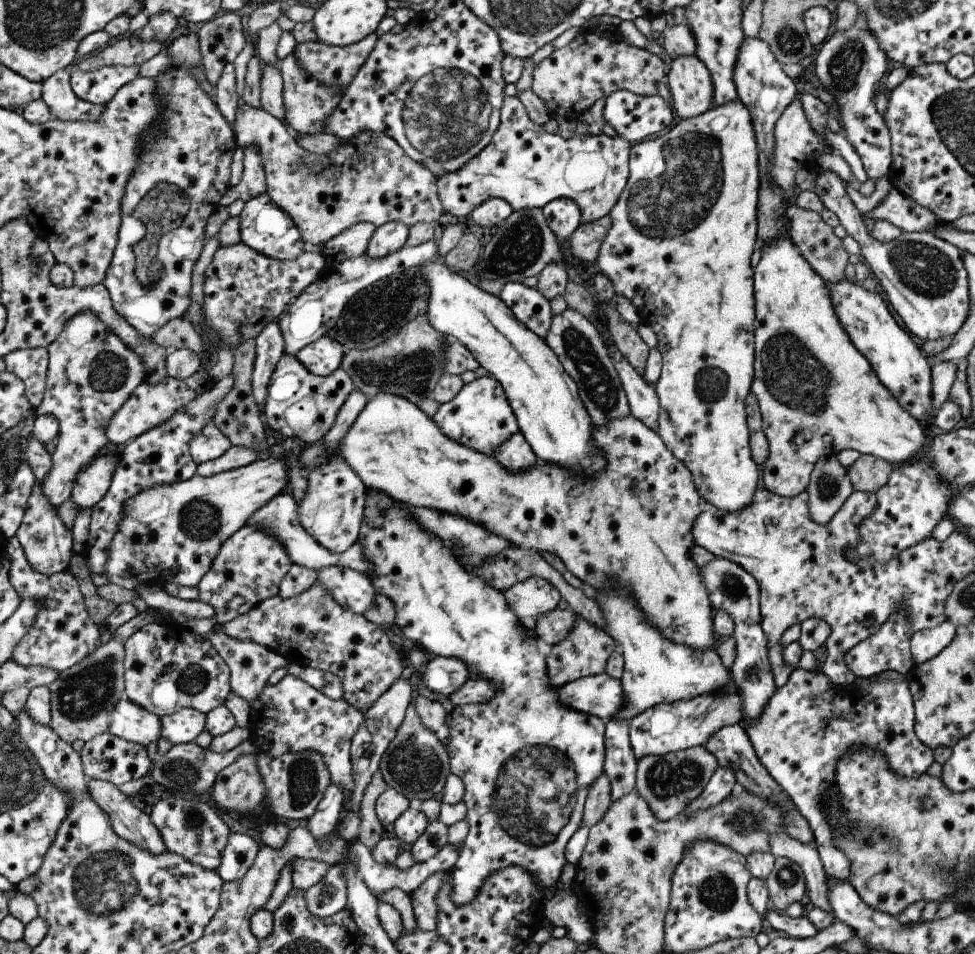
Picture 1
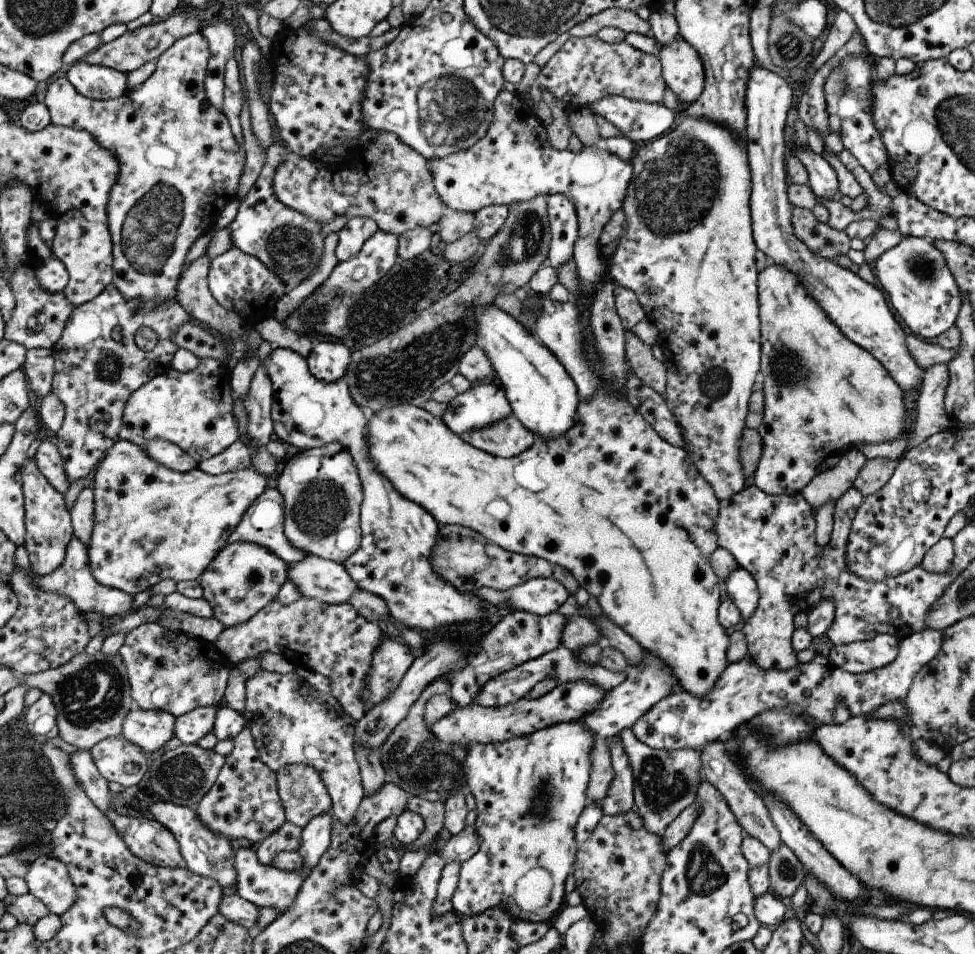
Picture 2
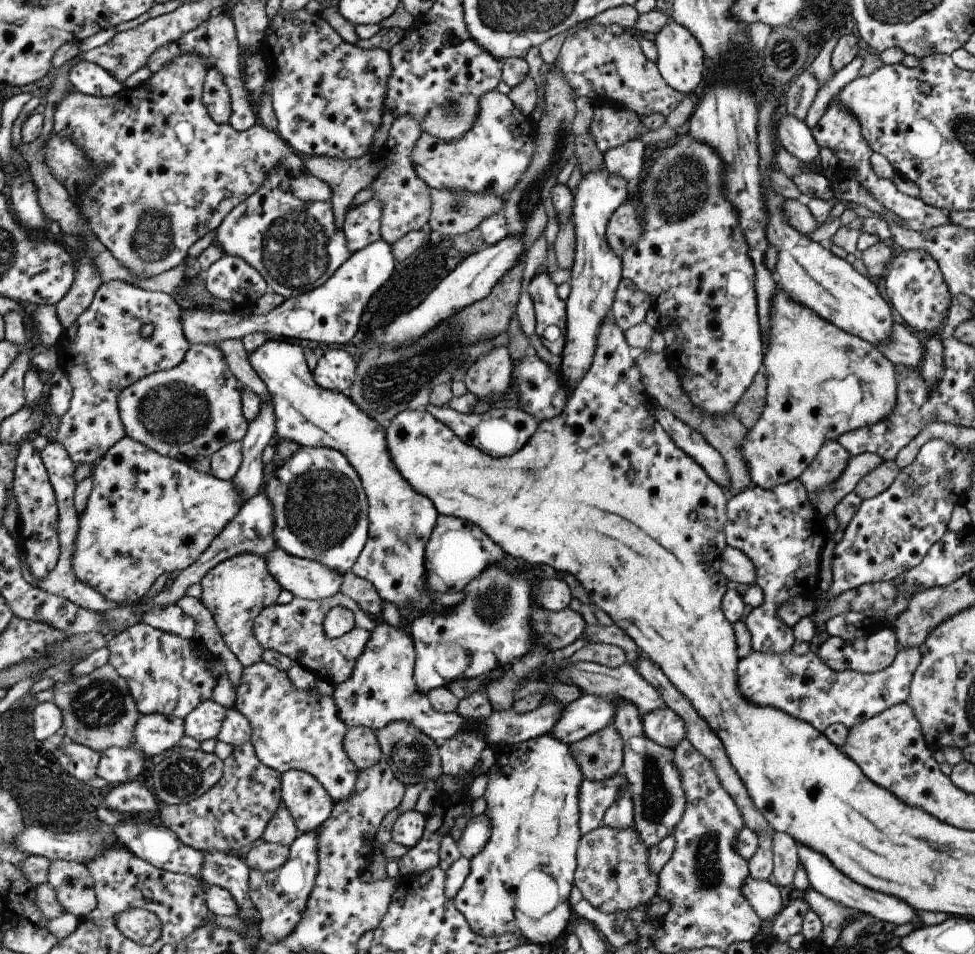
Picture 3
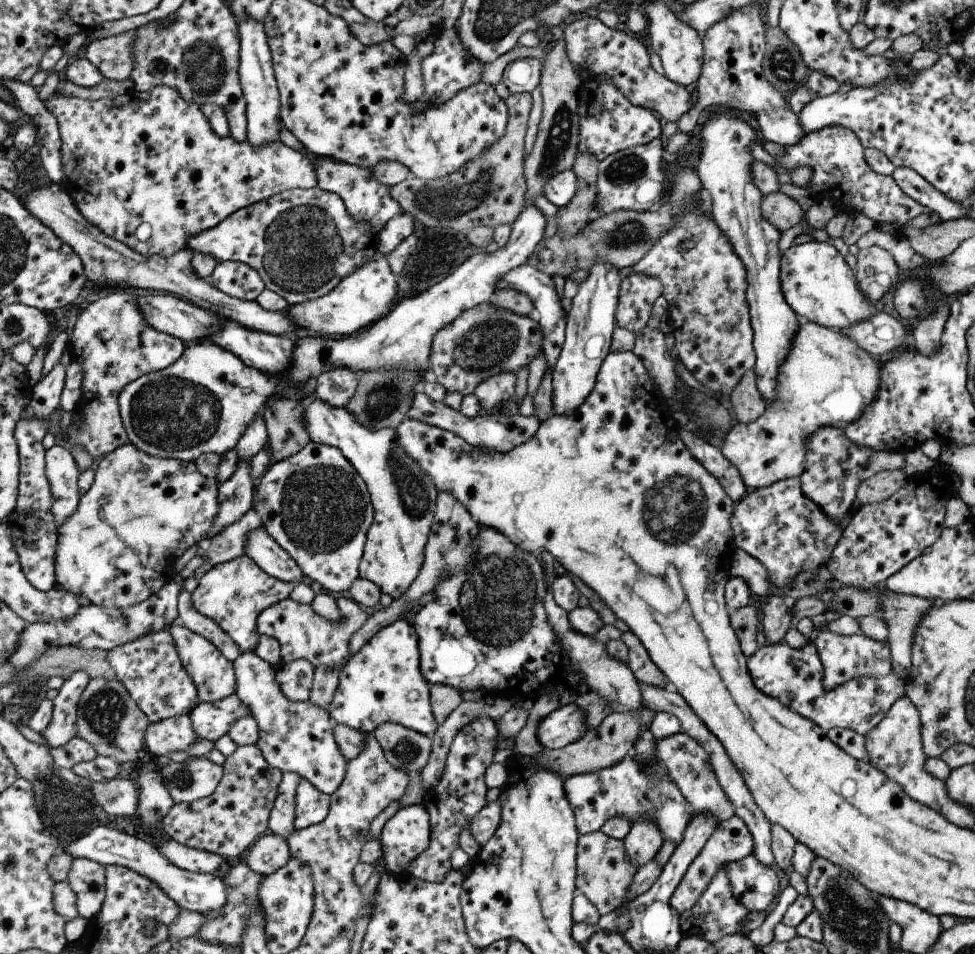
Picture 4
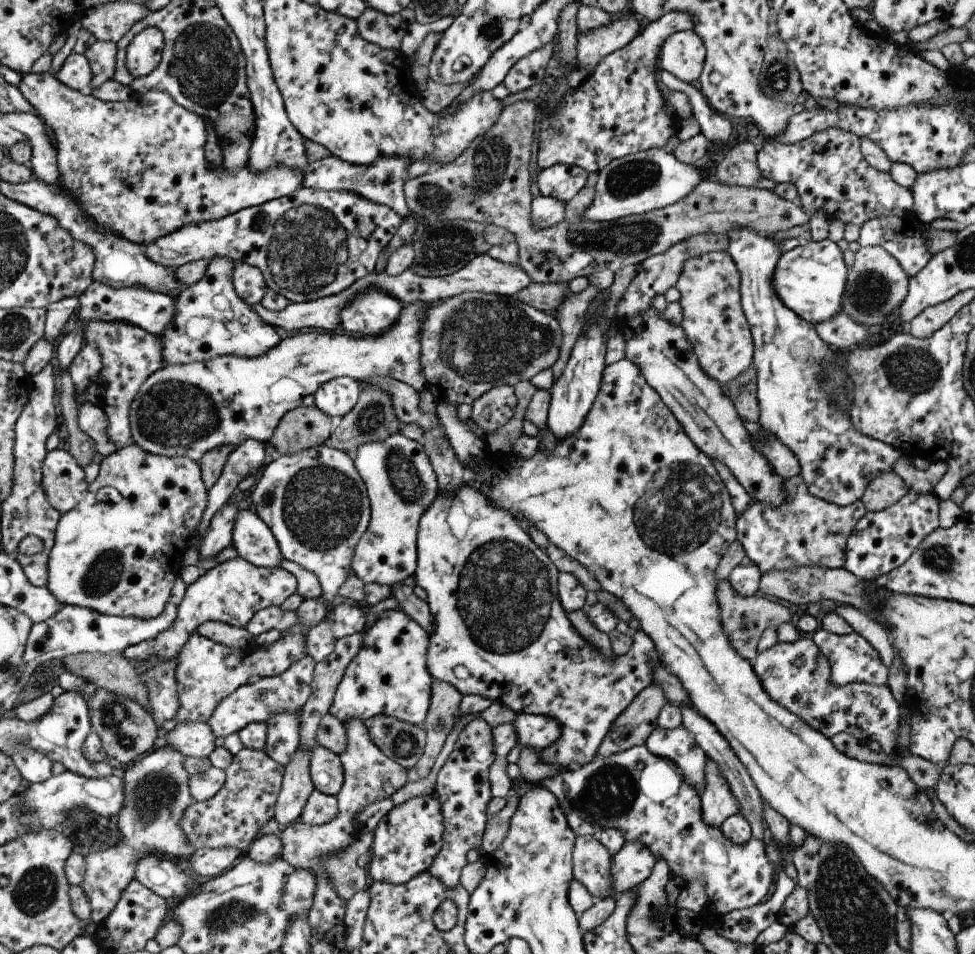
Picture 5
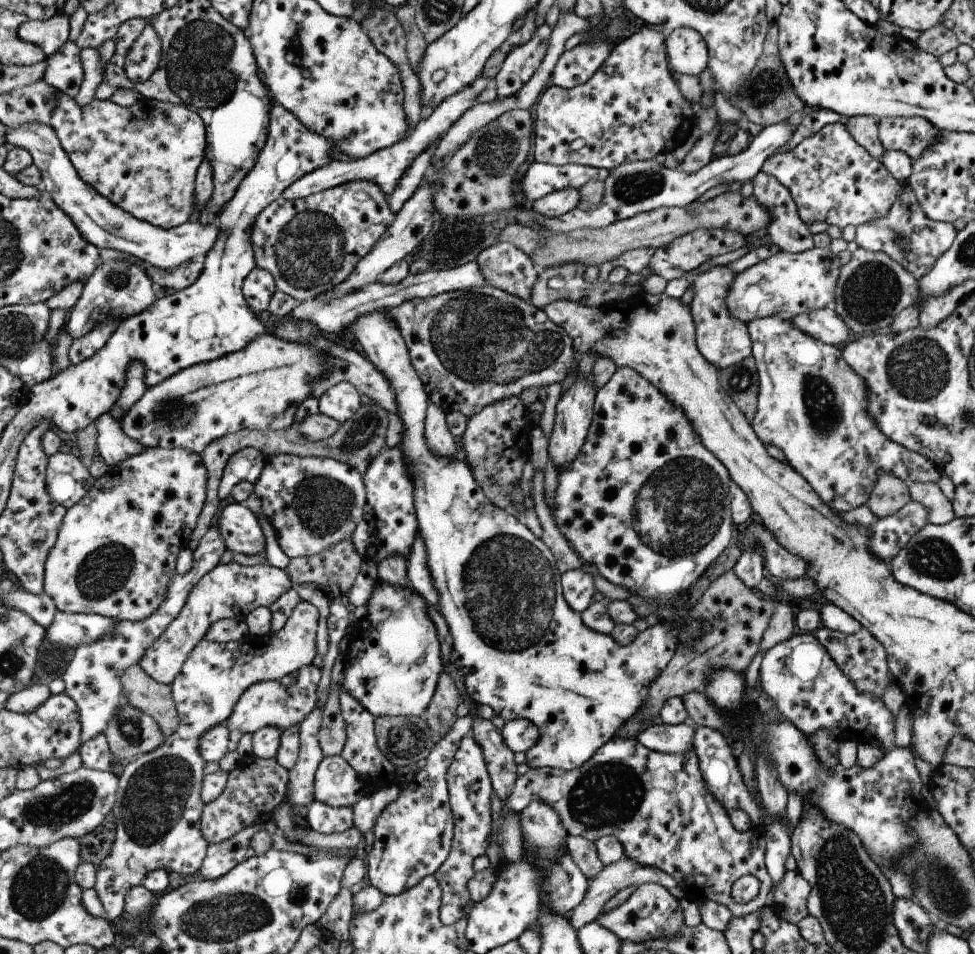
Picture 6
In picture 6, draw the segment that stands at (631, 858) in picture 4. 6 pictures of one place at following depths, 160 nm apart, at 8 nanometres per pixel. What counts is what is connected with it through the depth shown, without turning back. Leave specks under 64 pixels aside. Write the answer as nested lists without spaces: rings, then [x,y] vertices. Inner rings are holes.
[[[625,857],[613,864],[605,865],[594,877],[587,879],[587,888],[585,889],[583,900],[581,900],[581,902],[566,916],[569,924],[577,930],[578,928],[585,926],[587,923],[593,922],[602,912],[601,908],[605,902],[607,902],[607,900],[614,894],[617,894],[618,890],[629,885],[639,886],[643,883],[655,883],[661,885],[667,892],[669,892],[669,894],[678,900],[685,897],[685,892],[683,892],[681,887],[676,883],[676,880],[673,880],[671,876],[665,874],[662,870],[648,866],[641,866],[634,860],[629,860]]]

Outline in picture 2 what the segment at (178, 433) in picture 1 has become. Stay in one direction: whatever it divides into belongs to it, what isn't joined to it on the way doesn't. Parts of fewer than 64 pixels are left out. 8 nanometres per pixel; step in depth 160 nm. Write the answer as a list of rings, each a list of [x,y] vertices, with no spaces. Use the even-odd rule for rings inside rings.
[[[157,438],[143,444],[141,448],[144,448],[145,454],[149,454],[155,462],[159,462],[171,470],[177,470],[181,474],[198,469],[199,464],[185,450],[182,450],[179,444],[173,444],[169,440]]]

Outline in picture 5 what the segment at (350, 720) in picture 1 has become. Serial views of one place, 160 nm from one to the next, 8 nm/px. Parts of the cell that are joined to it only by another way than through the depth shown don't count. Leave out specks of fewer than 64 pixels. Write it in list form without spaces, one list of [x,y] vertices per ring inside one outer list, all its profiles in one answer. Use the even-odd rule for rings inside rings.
[[[277,712],[265,720],[263,751],[277,764],[288,764],[302,748],[298,712]],[[315,744],[309,756],[312,784],[318,792],[335,797],[343,784],[339,755]]]

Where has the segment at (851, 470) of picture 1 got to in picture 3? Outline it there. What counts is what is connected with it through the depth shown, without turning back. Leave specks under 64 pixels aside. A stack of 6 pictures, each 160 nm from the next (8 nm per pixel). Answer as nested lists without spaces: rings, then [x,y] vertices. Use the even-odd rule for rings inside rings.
[[[884,461],[876,469],[869,471],[857,482],[853,492],[862,499],[870,499],[880,492],[887,490],[887,487],[895,480],[900,469],[891,461]]]

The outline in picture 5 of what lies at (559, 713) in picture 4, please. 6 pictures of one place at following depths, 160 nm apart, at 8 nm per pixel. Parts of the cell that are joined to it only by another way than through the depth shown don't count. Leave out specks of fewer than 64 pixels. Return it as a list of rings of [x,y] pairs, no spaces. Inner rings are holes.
[[[520,713],[510,724],[517,734],[517,747],[527,746],[541,751],[561,736],[561,726],[553,718],[542,715]]]

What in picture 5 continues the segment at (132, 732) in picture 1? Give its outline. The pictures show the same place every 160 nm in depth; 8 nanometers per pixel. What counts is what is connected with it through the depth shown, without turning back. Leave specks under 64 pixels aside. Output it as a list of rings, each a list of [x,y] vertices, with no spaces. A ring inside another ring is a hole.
[[[174,722],[167,729],[165,745],[173,746],[185,756],[210,759],[217,749],[215,740],[218,737],[207,723]]]

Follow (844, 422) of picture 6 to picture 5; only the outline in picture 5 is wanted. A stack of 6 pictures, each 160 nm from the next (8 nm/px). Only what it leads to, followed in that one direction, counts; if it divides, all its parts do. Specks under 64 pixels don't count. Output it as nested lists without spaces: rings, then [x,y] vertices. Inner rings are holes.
[[[742,227],[725,232],[725,236],[727,236],[726,252],[731,256],[739,272],[740,306],[752,339],[752,366],[756,374],[755,390],[759,406],[757,424],[769,434],[773,434],[781,444],[785,444],[787,449],[791,450],[791,454],[797,458],[799,476],[810,496],[837,507],[844,507],[860,500],[865,486],[879,474],[890,472],[895,460],[901,458],[902,453],[893,449],[893,446],[853,430],[847,412],[842,411],[837,403],[827,398],[827,394],[821,390],[821,382],[819,382],[821,366],[833,360],[835,351],[817,337],[813,325],[804,322],[783,306],[777,294],[773,292],[771,278],[773,278],[775,264],[781,256],[779,242],[768,235],[757,234]]]

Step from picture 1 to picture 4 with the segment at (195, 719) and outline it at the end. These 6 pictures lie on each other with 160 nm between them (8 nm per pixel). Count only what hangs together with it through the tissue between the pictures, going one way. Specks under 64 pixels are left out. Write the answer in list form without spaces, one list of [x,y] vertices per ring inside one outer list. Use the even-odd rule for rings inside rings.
[[[237,692],[217,702],[201,703],[190,713],[200,738],[213,743],[224,737],[241,717],[251,714],[251,709],[238,697]]]

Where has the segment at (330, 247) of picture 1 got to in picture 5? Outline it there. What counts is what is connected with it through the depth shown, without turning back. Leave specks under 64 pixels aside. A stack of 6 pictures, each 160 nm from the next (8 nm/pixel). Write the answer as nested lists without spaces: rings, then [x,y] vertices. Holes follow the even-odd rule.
[[[327,156],[322,160],[315,160],[305,166],[302,171],[304,175],[304,188],[321,191],[339,191],[345,190],[361,196],[367,202],[387,206],[397,216],[405,218],[408,209],[405,204],[402,187],[403,182],[408,180],[407,166],[409,166],[409,158],[377,158],[375,162],[371,162],[369,166],[351,165],[335,156]]]

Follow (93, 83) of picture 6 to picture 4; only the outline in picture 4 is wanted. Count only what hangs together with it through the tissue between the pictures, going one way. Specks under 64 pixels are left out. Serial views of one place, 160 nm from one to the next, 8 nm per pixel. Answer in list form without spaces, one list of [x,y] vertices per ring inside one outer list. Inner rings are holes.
[[[129,32],[118,37],[91,41],[83,56],[99,68],[105,78],[127,80],[131,78],[135,64],[135,39],[136,32]]]

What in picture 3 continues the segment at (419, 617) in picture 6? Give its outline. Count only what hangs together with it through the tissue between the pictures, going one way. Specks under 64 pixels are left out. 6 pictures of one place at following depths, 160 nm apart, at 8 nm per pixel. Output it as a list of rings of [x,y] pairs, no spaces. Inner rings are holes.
[[[385,622],[375,625],[349,678],[335,685],[331,694],[341,722],[346,727],[365,727],[375,732],[390,722],[405,721],[438,743],[465,727],[470,728],[470,723],[456,711],[438,713],[433,710],[426,693],[414,686],[413,667],[414,646],[410,635]]]

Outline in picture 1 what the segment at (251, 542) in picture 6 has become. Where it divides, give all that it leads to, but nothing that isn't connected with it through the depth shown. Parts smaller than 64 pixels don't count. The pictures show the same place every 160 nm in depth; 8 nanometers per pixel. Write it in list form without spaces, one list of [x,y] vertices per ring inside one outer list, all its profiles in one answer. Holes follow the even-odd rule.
[[[329,566],[316,572],[317,584],[323,584],[337,604],[355,614],[365,614],[365,610],[369,610],[375,590],[367,575],[339,566]]]

